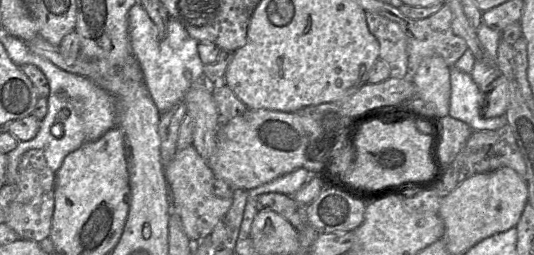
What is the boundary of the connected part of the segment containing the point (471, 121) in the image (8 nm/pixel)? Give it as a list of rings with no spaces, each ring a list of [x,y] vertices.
[[[454,66],[450,67],[450,100],[449,100],[449,113],[448,115],[454,119],[463,121],[474,131],[483,130],[497,130],[508,124],[505,114],[485,118],[482,116],[483,108],[483,95],[478,86],[472,80],[471,75],[456,69]]]

